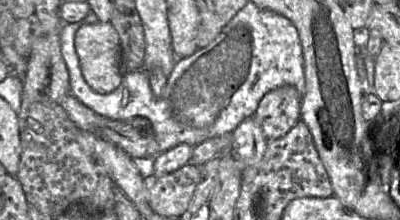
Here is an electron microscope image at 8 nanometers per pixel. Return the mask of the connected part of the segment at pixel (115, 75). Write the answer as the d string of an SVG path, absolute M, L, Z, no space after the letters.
M98 21L82 26L75 35L75 48L82 75L93 91L99 94L108 94L121 84L124 73L121 66L119 38L110 22Z

